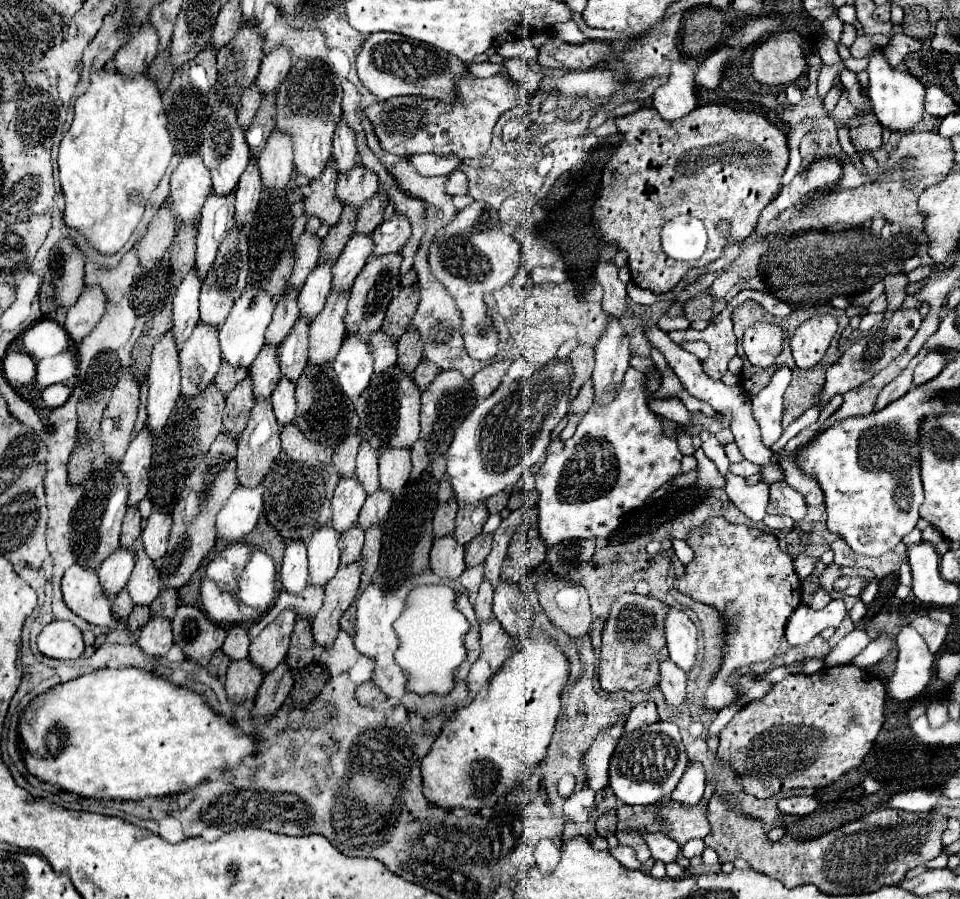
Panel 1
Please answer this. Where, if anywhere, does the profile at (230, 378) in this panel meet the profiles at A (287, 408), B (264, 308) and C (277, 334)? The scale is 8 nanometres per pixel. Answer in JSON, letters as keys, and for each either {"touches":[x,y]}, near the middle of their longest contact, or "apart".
{"A":"apart","B":{"touches":[235,366]},"C":"apart"}

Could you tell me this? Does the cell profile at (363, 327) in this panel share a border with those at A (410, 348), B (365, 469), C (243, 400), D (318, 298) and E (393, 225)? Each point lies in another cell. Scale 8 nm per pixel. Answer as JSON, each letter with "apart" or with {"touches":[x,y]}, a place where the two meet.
{"A":"apart","B":"apart","C":"apart","D":"apart","E":{"touches":[386,253]}}

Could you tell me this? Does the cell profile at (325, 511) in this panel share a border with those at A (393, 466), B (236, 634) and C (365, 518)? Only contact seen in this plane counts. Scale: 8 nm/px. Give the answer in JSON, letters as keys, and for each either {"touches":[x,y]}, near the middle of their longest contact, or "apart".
{"A":"apart","B":"apart","C":"apart"}

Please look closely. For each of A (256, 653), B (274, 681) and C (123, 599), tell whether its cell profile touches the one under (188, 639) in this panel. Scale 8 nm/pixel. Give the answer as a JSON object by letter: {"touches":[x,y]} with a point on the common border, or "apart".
{"A":"apart","B":"apart","C":"apart"}

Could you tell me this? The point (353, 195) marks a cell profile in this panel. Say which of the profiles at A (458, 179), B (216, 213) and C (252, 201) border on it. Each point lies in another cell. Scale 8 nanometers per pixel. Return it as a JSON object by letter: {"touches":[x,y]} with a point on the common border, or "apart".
{"A":"apart","B":"apart","C":"apart"}

